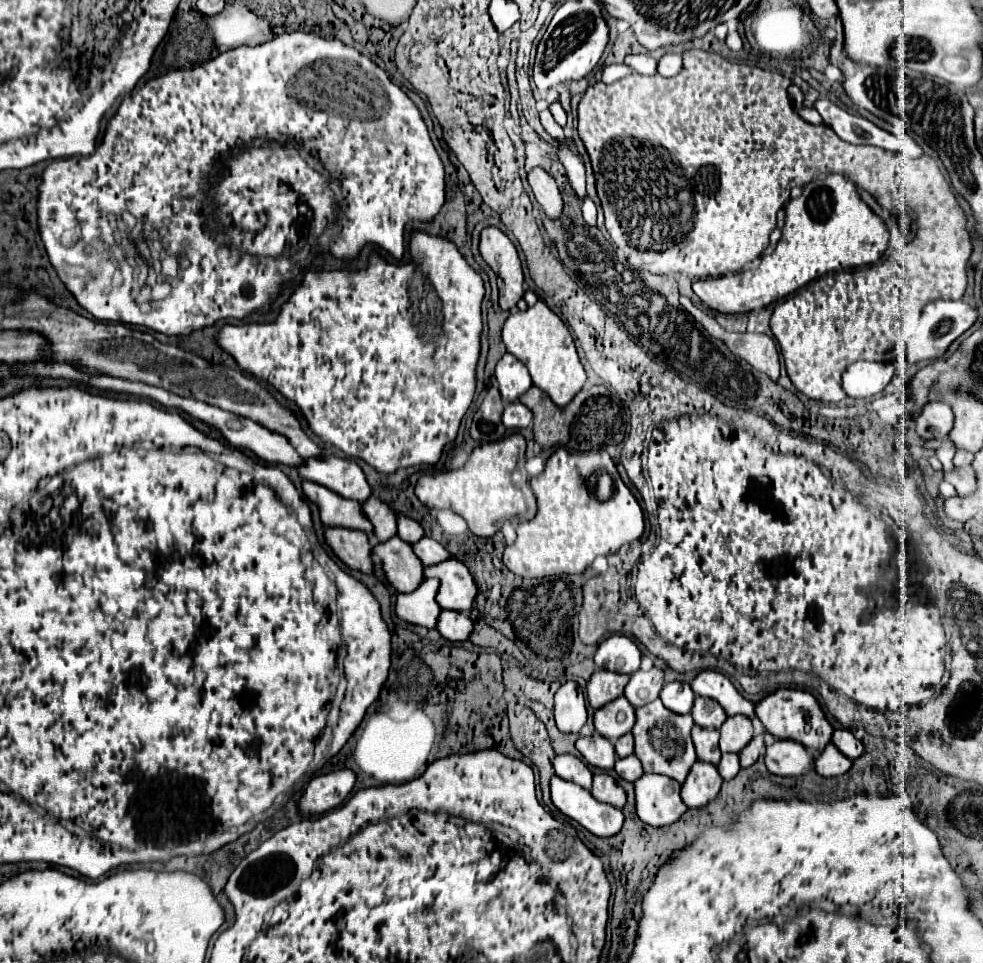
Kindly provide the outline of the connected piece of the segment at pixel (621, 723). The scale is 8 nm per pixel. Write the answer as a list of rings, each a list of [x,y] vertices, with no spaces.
[[[622,696],[614,702],[604,704],[594,712],[594,728],[598,734],[608,738],[610,742],[616,742],[622,734],[630,732],[634,726],[634,708],[632,704]]]

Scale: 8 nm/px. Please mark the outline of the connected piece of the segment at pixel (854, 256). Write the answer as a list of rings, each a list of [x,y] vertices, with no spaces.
[[[822,174],[816,176],[812,182],[804,186],[804,192],[790,200],[786,206],[786,224],[782,228],[782,238],[776,246],[776,250],[770,256],[764,256],[760,266],[756,270],[744,270],[736,274],[728,274],[722,278],[708,278],[708,280],[696,280],[692,284],[696,296],[710,306],[716,312],[724,314],[744,314],[752,310],[760,310],[774,300],[780,300],[798,288],[806,286],[814,278],[826,274],[826,272],[836,272],[836,270],[846,270],[846,268],[856,268],[856,266],[866,266],[874,264],[880,260],[884,250],[888,248],[890,232],[880,216],[876,216],[868,204],[860,198],[856,186],[852,180],[844,178],[842,174]]]

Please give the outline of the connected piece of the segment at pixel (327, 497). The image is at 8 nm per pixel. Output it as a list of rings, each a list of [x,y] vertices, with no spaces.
[[[310,480],[302,482],[302,494],[308,496],[308,500],[314,500],[318,504],[320,520],[324,526],[344,526],[344,528],[372,534],[372,524],[362,514],[360,502],[340,498],[340,494]]]

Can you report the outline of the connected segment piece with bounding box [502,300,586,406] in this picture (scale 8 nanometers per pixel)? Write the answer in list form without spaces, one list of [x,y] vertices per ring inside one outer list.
[[[538,300],[536,306],[528,308],[526,312],[510,314],[502,328],[502,340],[506,344],[506,350],[530,370],[532,382],[538,388],[546,390],[556,406],[566,406],[582,390],[586,382],[586,372],[580,364],[570,330],[562,322],[562,318],[554,314],[542,300]]]

